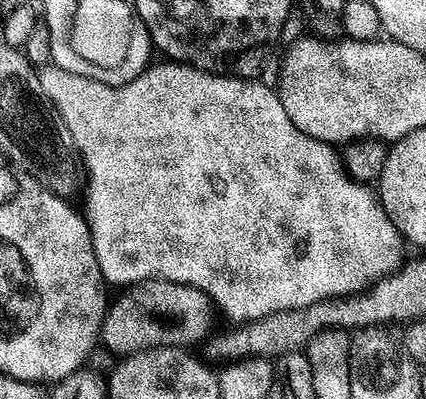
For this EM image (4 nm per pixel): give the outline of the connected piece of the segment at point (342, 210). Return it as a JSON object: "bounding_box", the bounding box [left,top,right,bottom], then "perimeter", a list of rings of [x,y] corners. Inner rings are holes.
{"bounding_box":[37,62,405,325],"perimeter":[[[54,62],[46,68],[38,69],[37,72],[41,90],[45,90],[49,102],[55,105],[55,111],[63,121],[63,131],[67,133],[68,141],[81,161],[82,171],[83,168],[87,171],[85,215],[93,238],[93,250],[97,254],[97,266],[101,266],[101,274],[108,285],[130,286],[152,278],[168,280],[203,293],[218,311],[220,308],[232,320],[232,325],[250,324],[251,319],[245,316],[241,292],[241,248],[219,234],[219,222],[235,236],[253,244],[253,280],[257,282],[257,304],[265,304],[269,316],[285,310],[308,308],[313,306],[313,302],[321,302],[334,296],[361,292],[400,267],[404,259],[405,241],[395,229],[395,223],[385,214],[383,205],[373,195],[372,189],[366,184],[351,180],[343,172],[340,153],[332,145],[312,136],[304,136],[300,132],[287,132],[289,114],[285,114],[285,106],[279,101],[278,95],[267,96],[266,90],[259,88],[260,81],[255,78],[243,80],[239,84],[215,84],[216,78],[219,77],[215,72],[206,72],[192,64],[162,63],[152,63],[144,68],[137,78],[116,88],[112,84],[85,78],[85,74],[61,72]],[[223,276],[229,276],[229,286],[233,286],[233,298],[227,298],[227,286],[223,286]]]}

